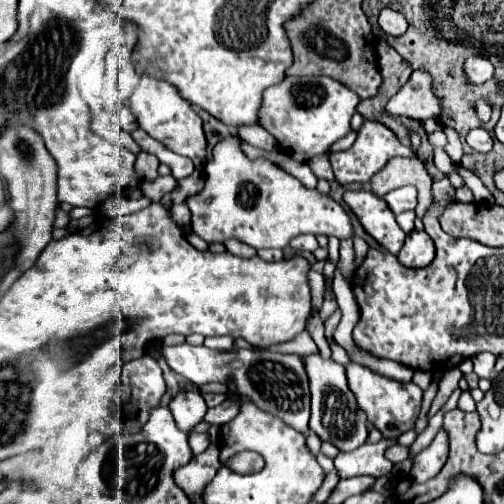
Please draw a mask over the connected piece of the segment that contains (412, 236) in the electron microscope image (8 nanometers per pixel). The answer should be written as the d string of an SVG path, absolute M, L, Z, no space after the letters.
M411 231L405 245L397 253L397 259L405 267L427 267L435 257L435 245L425 231Z

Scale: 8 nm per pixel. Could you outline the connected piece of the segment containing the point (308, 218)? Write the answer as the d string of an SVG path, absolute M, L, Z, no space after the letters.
M227 137L213 147L211 159L203 167L205 187L187 199L193 213L191 227L207 243L235 237L255 249L283 249L301 233L337 239L353 237L353 225L345 209L317 189L307 189L299 179L285 173L265 157L249 159L237 137Z

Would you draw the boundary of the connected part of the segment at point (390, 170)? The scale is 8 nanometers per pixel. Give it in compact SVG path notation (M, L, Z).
M393 157L371 179L371 191L379 197L383 197L391 189L397 189L397 187L403 187L403 185L417 187L418 203L415 214L422 219L433 203L433 196L431 185L429 185L429 173L421 167L421 161L417 157L413 157L413 159Z

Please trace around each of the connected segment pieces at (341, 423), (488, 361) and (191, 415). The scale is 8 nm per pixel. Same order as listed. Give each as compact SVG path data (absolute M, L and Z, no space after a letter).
M320 353L303 358L311 389L311 421L309 429L319 435L321 441L333 443L339 451L353 451L367 441L367 415L359 409L345 377L345 367L332 359L323 359Z
M483 352L471 358L474 364L474 372L479 378L490 379L494 372L496 356L491 353Z
M179 391L171 399L169 409L175 417L177 427L185 433L189 433L199 421L203 421L203 415L207 413L207 405L197 391Z

